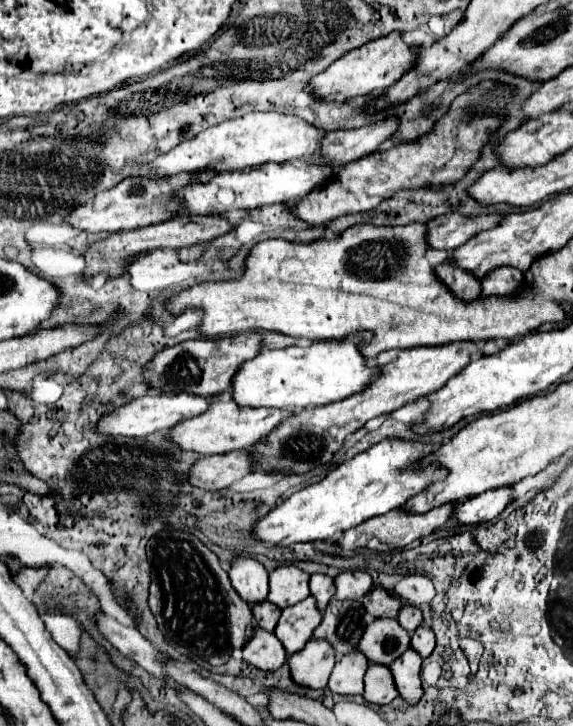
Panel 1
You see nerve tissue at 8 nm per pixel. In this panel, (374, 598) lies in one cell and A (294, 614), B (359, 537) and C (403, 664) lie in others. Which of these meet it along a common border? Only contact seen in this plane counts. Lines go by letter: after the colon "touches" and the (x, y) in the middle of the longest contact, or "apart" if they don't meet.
A: apart
B: apart
C: apart

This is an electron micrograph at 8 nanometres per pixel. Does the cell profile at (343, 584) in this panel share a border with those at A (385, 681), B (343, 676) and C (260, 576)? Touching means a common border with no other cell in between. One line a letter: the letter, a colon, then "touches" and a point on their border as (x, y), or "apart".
A: apart
B: apart
C: apart

